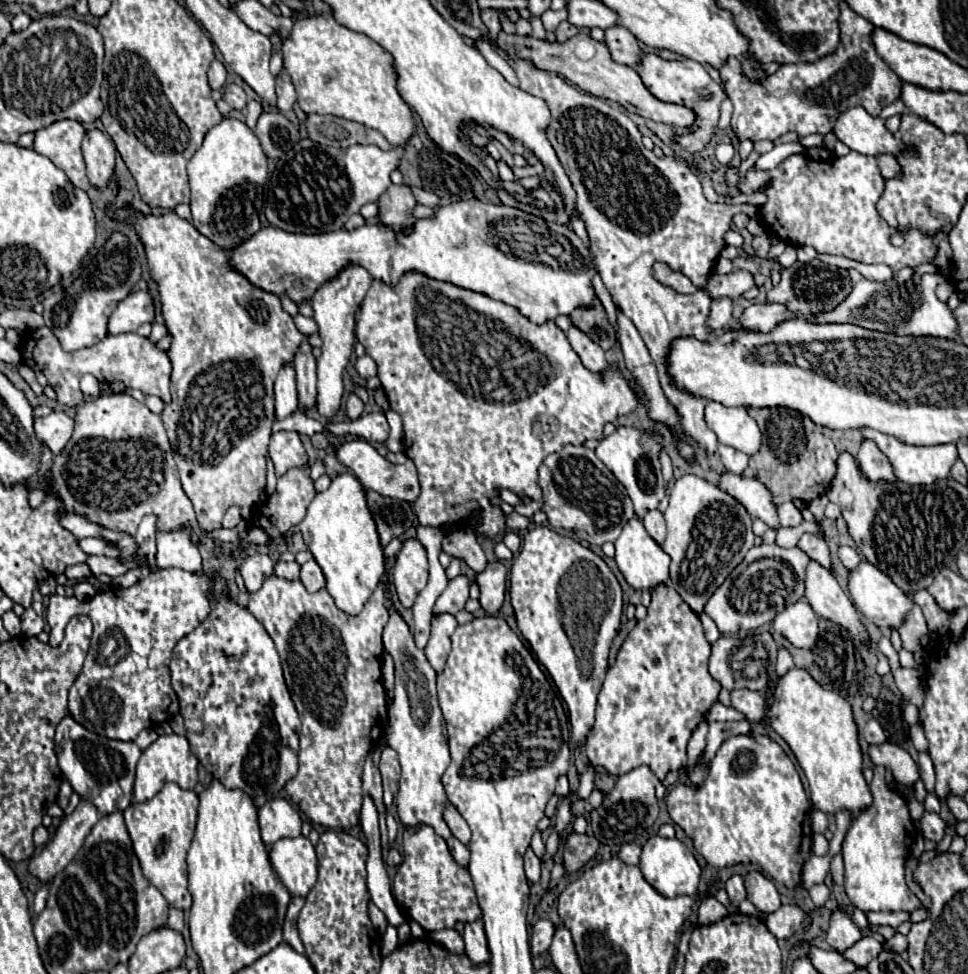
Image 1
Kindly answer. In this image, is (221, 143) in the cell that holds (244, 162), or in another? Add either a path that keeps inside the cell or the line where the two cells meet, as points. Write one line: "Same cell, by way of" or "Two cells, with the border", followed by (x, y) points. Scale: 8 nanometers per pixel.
Same cell, by way of (235, 153)

